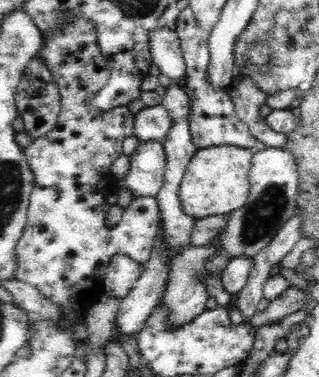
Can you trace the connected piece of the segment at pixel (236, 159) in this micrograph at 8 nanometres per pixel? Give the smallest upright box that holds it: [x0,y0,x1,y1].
[179,145,253,219]

